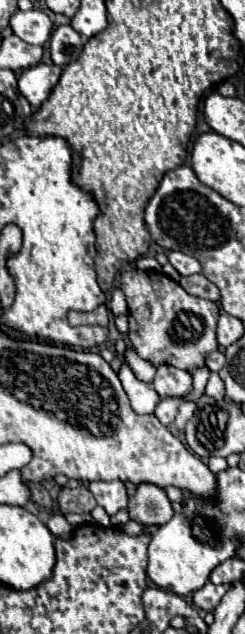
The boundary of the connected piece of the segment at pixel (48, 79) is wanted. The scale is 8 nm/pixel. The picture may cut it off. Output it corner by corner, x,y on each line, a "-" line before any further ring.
36,64
22,72
18,78
18,92
34,106
40,108
42,102
50,96
54,86
58,84
62,68
56,64

